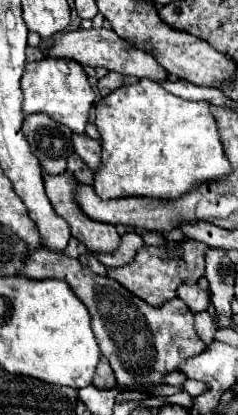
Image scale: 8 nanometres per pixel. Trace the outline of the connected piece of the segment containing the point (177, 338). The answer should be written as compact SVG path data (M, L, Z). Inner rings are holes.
M38 248L30 254L20 274L36 280L56 278L70 286L70 290L88 308L100 352L108 358L116 380L122 386L162 384L162 378L176 370L182 360L198 356L206 350L206 344L194 330L194 314L180 298L172 298L154 308L130 294L124 286L118 286L118 282L94 274L90 268L84 268L78 260L64 254L54 254L44 248Z

